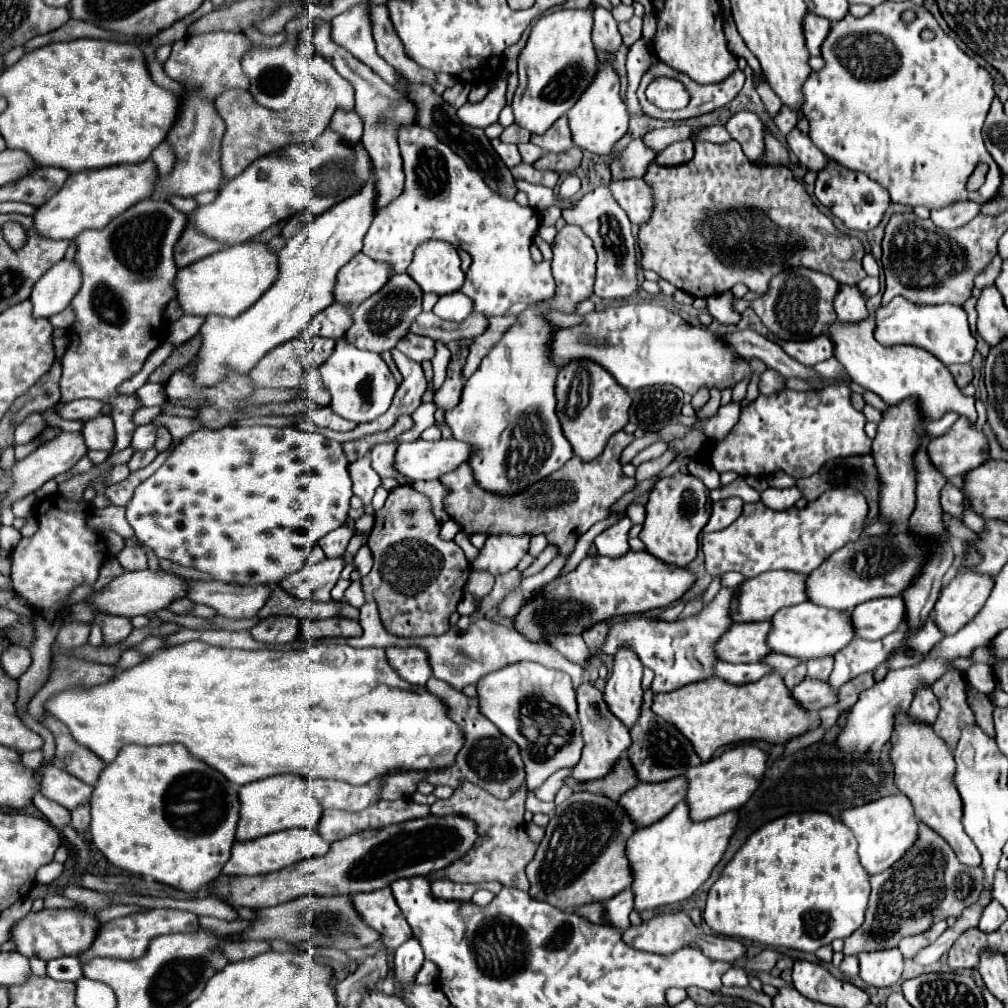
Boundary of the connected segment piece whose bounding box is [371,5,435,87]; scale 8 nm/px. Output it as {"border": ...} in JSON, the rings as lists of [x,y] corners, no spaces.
{"border":[[[373,5],[371,7],[371,19],[373,19],[373,35],[375,35],[375,43],[377,43],[377,51],[379,55],[395,67],[397,73],[401,73],[409,83],[423,83],[423,85],[435,85],[435,71],[425,71],[423,67],[419,67],[415,61],[411,61],[407,57],[407,53],[403,51],[401,39],[389,19],[389,11],[387,7],[381,5]]]}

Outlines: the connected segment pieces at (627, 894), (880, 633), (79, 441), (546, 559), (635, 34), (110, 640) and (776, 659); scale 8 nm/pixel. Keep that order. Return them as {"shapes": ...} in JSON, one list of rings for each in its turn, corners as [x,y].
{"shapes":[[[[631,889],[615,895],[613,899],[609,899],[603,905],[605,905],[605,921],[609,923],[609,927],[615,927],[619,931],[625,931],[627,927],[631,927],[631,923],[629,923],[629,913],[633,911]]],[[[881,597],[861,603],[851,611],[851,625],[857,637],[875,641],[893,633],[905,621],[905,605],[903,599],[897,597]]],[[[61,431],[57,437],[53,437],[51,441],[43,443],[43,445],[37,447],[31,455],[27,455],[25,459],[21,459],[21,461],[15,463],[15,467],[13,467],[15,485],[7,491],[9,497],[3,499],[3,501],[5,501],[5,503],[13,503],[13,501],[19,499],[19,497],[25,497],[25,495],[29,495],[29,493],[35,493],[45,481],[55,479],[59,473],[69,471],[83,455],[87,455],[87,445],[85,445],[83,433],[81,433],[81,431],[75,431],[75,433]]],[[[548,544],[547,547],[540,553],[532,565],[521,573],[521,576],[528,577],[542,571],[558,554],[558,547],[554,544]]],[[[631,17],[629,21],[617,23],[617,25],[619,25],[619,33],[627,45],[633,45],[637,39],[641,39],[641,19],[639,17]]],[[[95,615],[95,623],[103,631],[105,645],[117,645],[133,631],[127,617],[109,617],[109,615]]],[[[769,653],[769,655],[765,655],[759,663],[769,663],[769,667],[773,667],[773,669],[777,669],[779,673],[787,673],[787,671],[791,671],[795,665],[797,665],[797,661],[795,659],[791,659],[791,657],[785,657],[785,655],[775,655],[775,653]]]]}

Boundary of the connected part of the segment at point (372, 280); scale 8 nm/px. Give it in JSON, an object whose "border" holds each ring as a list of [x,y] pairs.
{"border":[[[359,253],[355,259],[351,259],[351,263],[347,263],[347,267],[343,267],[343,271],[339,271],[333,297],[337,303],[359,305],[375,291],[379,291],[383,283],[387,283],[389,275],[389,265],[377,263]]]}

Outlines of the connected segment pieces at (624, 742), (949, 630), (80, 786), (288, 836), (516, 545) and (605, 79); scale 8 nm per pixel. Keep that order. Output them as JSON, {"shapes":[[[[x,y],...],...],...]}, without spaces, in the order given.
{"shapes":[[[[583,683],[577,689],[577,703],[579,703],[579,721],[581,721],[581,737],[585,741],[583,747],[583,755],[579,759],[579,763],[573,767],[571,777],[579,783],[587,783],[587,781],[595,781],[595,779],[603,779],[607,777],[615,763],[619,761],[619,757],[623,753],[627,753],[627,749],[631,747],[631,735],[629,731],[623,727],[623,723],[609,711],[603,693],[591,685],[591,683]]],[[[975,571],[957,573],[941,591],[935,603],[935,625],[945,635],[955,635],[983,607],[993,587],[993,579]]],[[[47,761],[41,765],[41,793],[51,799],[57,801],[59,805],[73,809],[83,801],[89,801],[93,787],[83,783],[81,779],[75,779],[71,773],[57,769],[53,765],[53,761]]],[[[287,829],[287,831],[277,831],[265,837],[259,837],[251,843],[235,843],[231,859],[225,863],[223,873],[225,875],[261,875],[261,873],[271,873],[279,871],[283,867],[289,867],[293,863],[305,861],[309,857],[321,857],[329,851],[329,843],[317,835],[317,831],[311,829]]],[[[531,533],[489,535],[477,561],[473,563],[473,569],[487,569],[493,575],[507,573],[513,567],[517,567],[517,563],[529,551],[529,541],[531,541]]],[[[599,59],[589,87],[581,93],[579,101],[571,107],[571,111],[567,111],[567,117],[569,117],[573,143],[591,153],[599,153],[599,155],[611,153],[613,145],[627,133],[629,113],[619,95],[619,75],[609,59]]]]}

